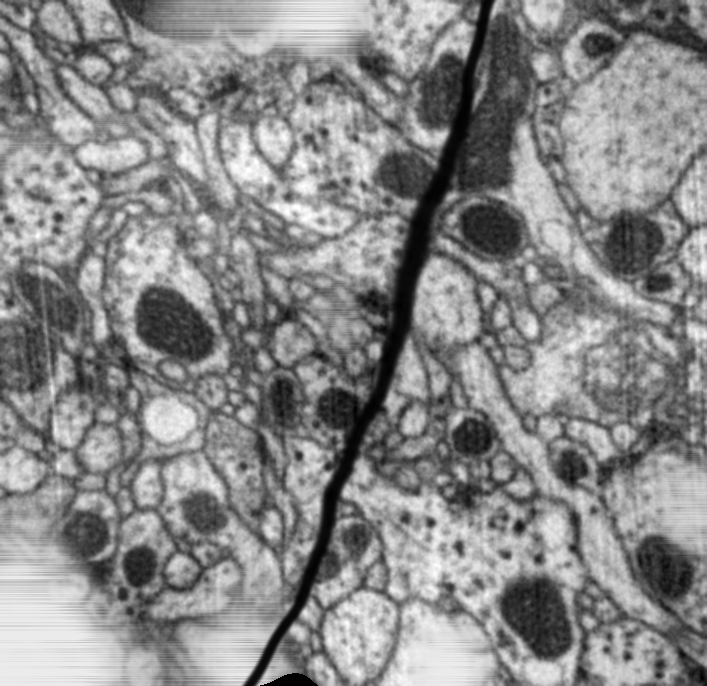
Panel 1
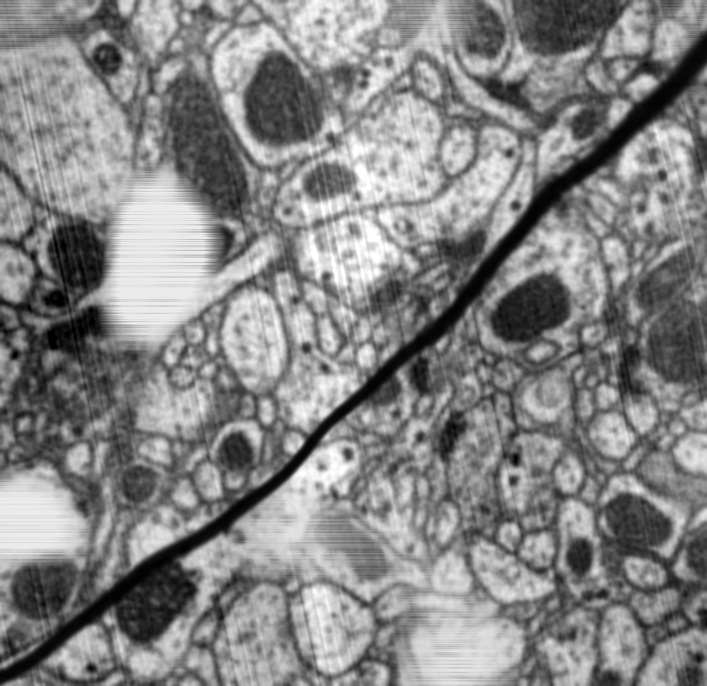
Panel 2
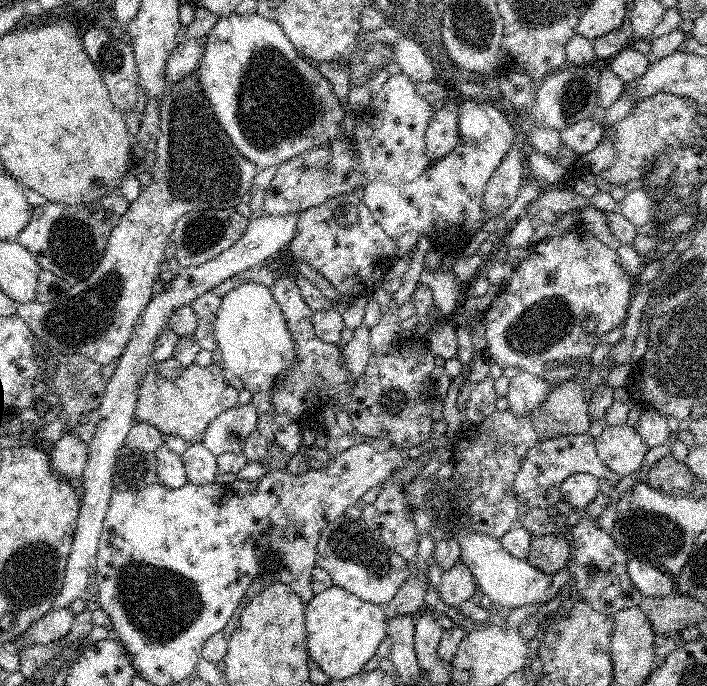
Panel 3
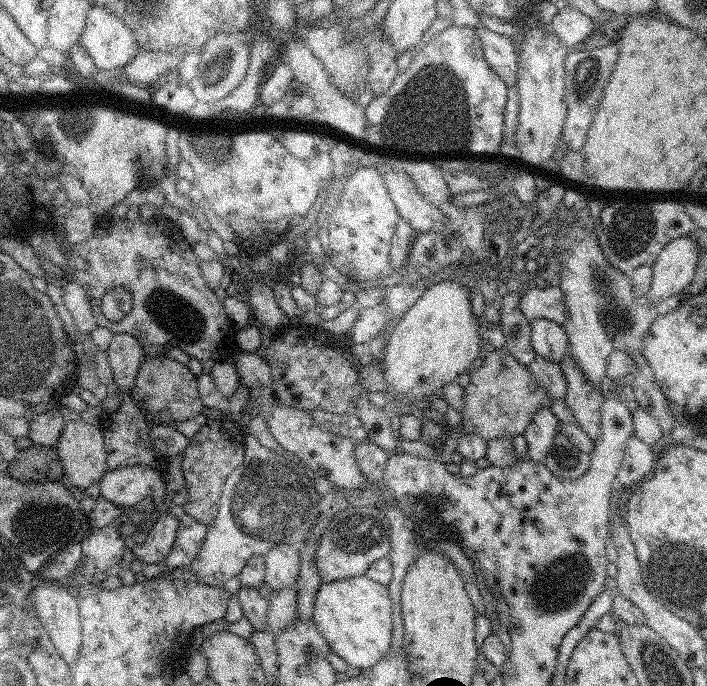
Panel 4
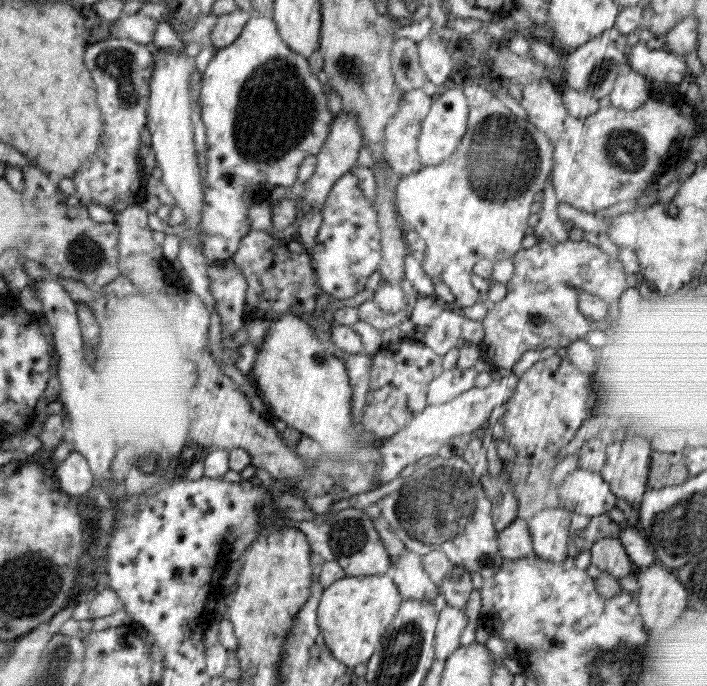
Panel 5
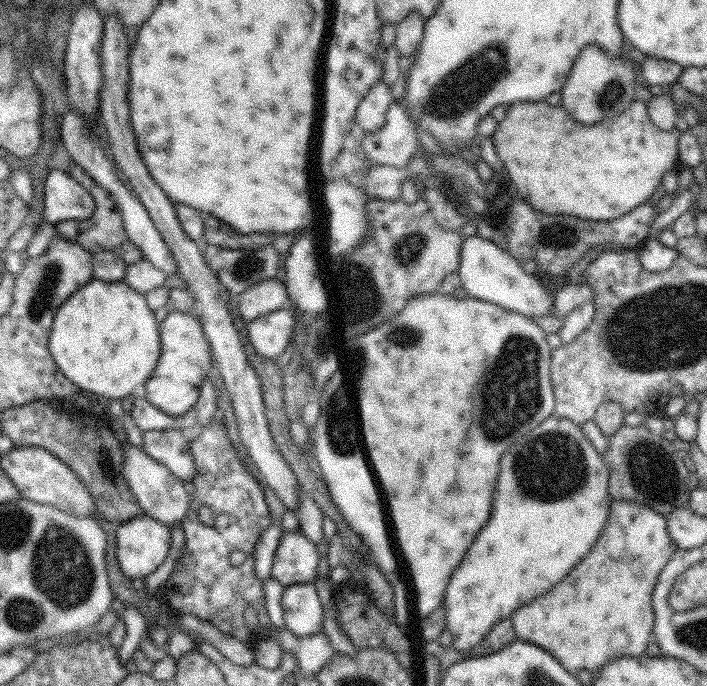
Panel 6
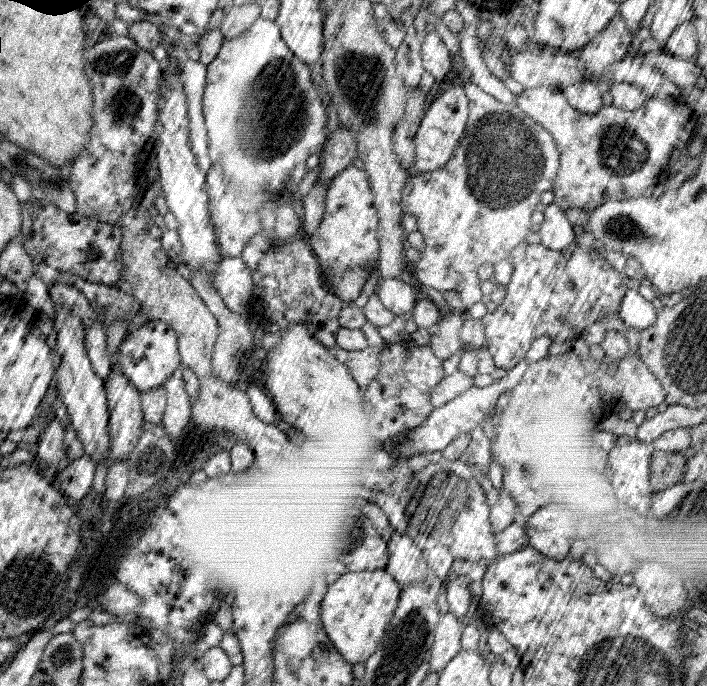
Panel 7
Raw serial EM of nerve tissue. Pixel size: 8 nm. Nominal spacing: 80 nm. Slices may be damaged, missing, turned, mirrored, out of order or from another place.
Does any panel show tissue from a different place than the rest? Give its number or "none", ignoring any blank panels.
6

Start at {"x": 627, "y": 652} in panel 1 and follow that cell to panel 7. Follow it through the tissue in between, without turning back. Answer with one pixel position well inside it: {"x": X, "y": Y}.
{"x": 120, "y": 669}

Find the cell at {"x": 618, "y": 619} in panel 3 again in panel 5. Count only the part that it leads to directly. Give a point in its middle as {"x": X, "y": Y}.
{"x": 662, "y": 600}

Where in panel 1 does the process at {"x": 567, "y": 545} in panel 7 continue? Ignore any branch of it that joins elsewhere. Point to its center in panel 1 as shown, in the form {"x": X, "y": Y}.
{"x": 180, "y": 570}

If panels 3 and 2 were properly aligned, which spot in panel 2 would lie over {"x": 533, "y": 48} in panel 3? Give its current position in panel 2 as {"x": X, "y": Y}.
{"x": 549, "y": 66}

